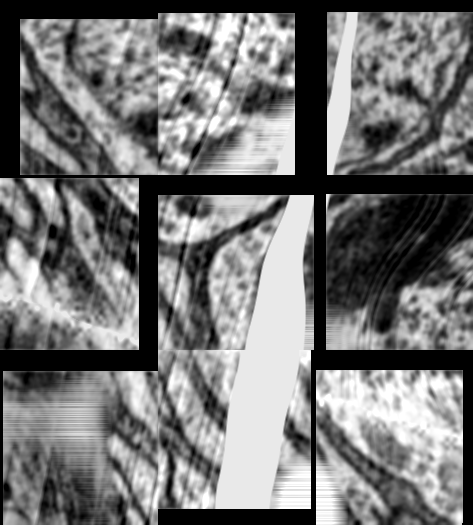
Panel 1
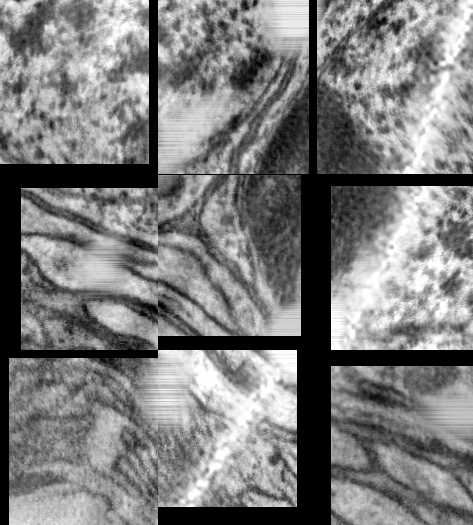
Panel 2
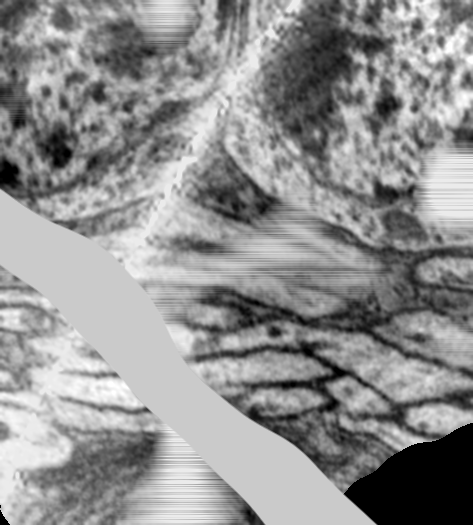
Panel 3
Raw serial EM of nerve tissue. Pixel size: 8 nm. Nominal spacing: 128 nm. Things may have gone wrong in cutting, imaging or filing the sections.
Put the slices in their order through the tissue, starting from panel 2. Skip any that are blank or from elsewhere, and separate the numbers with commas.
2, 1, 3

